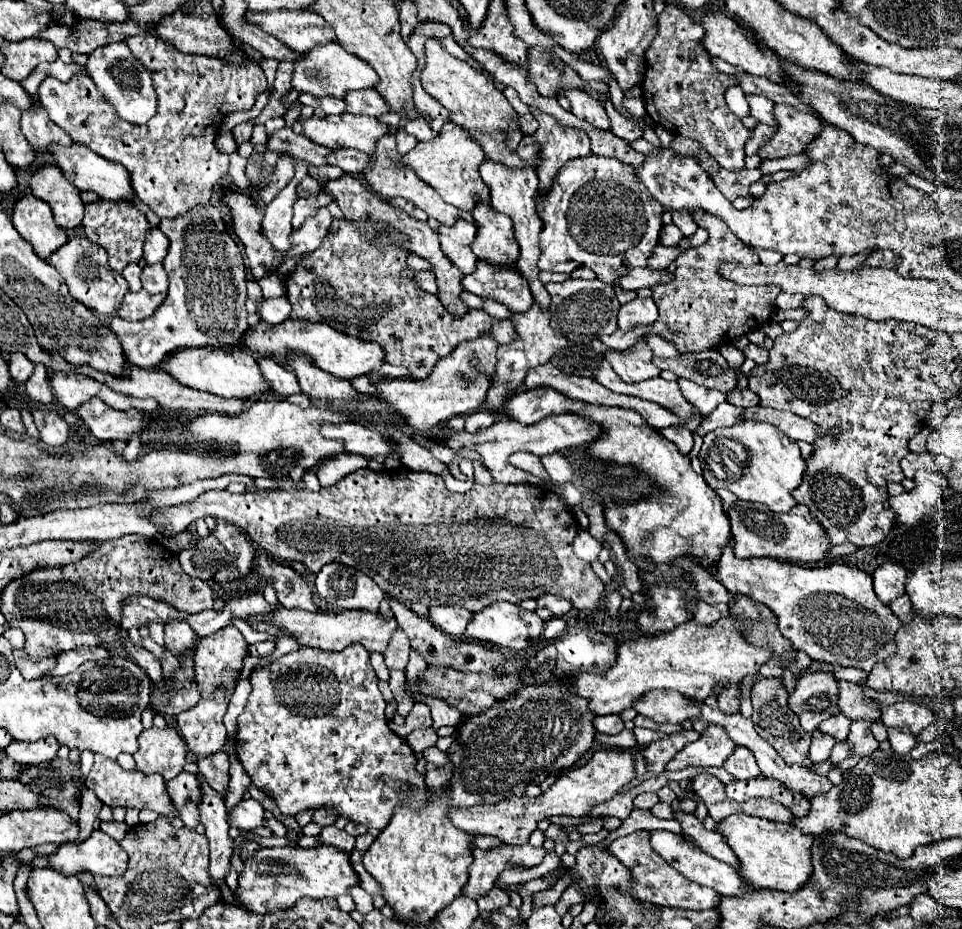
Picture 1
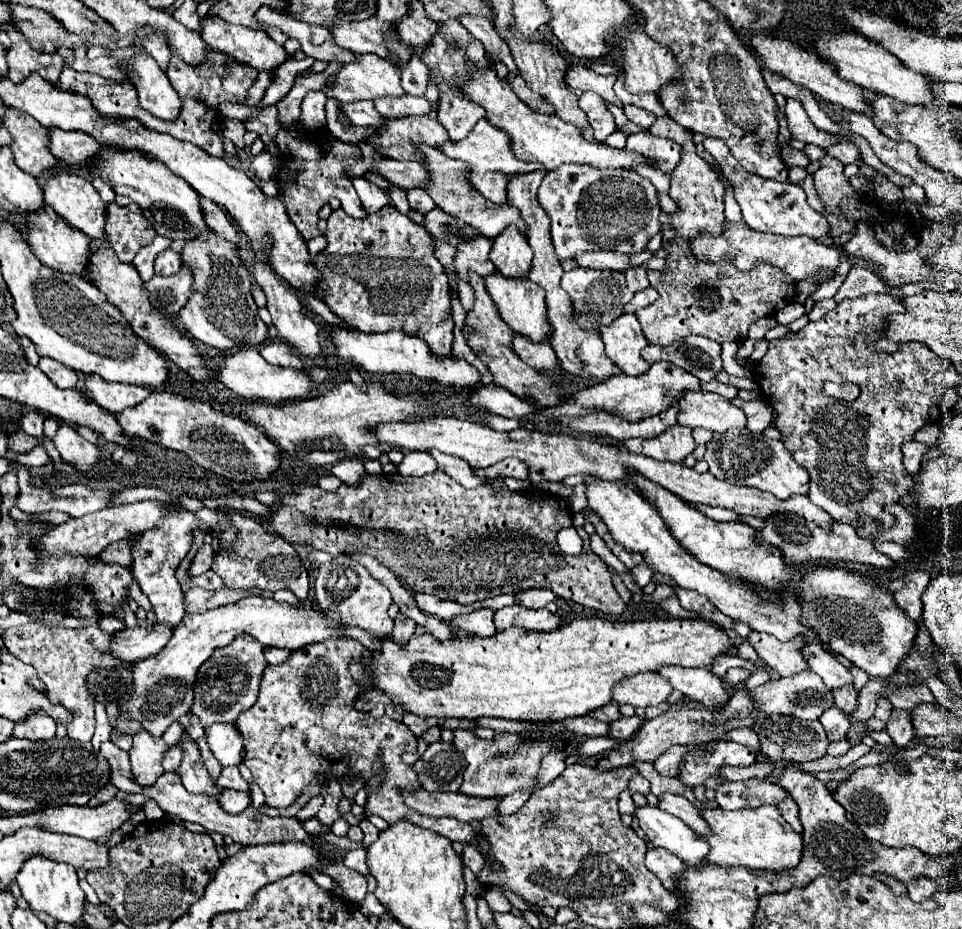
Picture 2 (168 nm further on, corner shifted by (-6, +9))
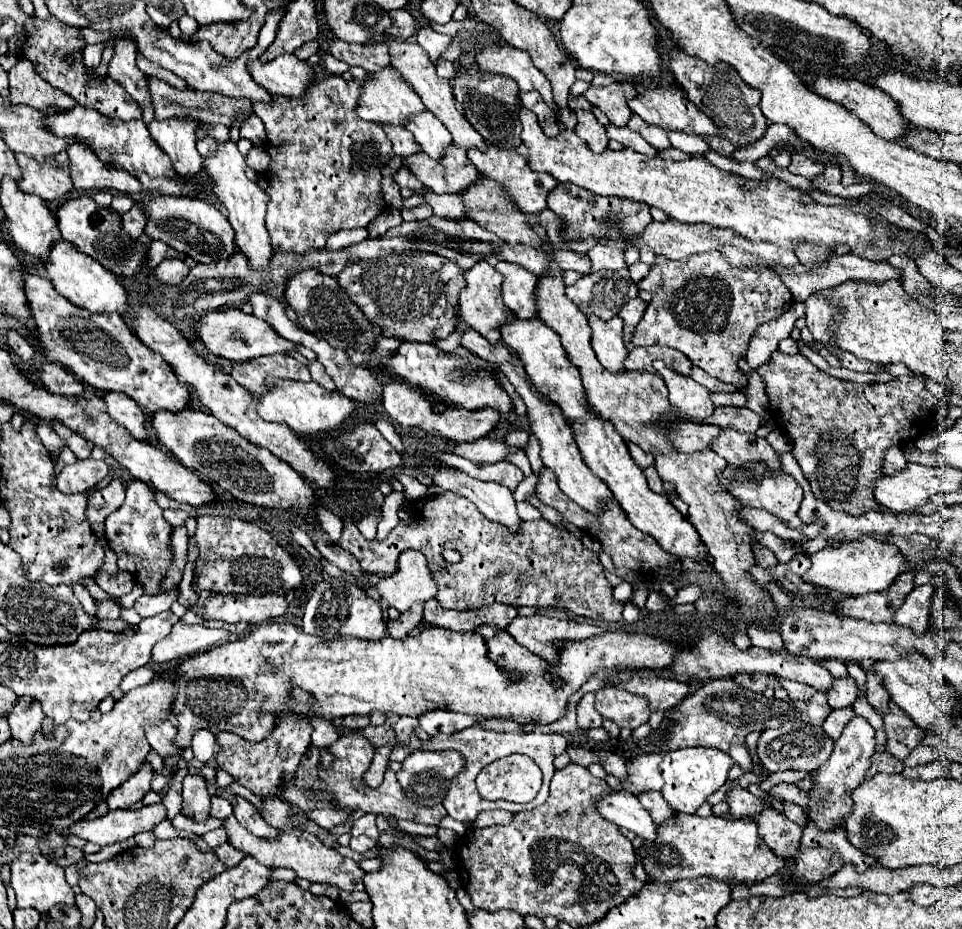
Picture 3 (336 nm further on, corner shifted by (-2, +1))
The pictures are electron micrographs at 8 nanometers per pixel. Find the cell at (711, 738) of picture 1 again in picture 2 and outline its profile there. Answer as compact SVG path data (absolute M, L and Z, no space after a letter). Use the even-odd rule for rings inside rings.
M671 746L667 748L667 752L663 752L655 762L655 770L661 774L661 776L677 776L679 772L679 764L683 760L683 756L693 750L695 746Z

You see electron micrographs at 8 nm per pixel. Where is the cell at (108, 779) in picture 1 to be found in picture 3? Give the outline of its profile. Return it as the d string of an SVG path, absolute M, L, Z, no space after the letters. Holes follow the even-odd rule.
M227 816L223 820L223 828L225 828L227 840L233 848L241 850L243 854L255 856L257 862L263 866L291 868L293 872L297 872L299 878L305 878L309 882L335 884L341 890L363 890L363 874L365 872L357 866L357 862L351 858L345 858L339 852L335 852L333 848L325 846L315 834L309 834L299 828L283 828L283 830L277 830L275 838L259 838L259 836L251 836L251 832L247 832L247 828L243 828L235 816Z

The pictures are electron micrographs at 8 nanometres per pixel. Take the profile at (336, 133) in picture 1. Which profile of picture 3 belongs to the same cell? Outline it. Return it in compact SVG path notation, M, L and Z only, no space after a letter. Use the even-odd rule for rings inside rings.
M453 142L445 148L439 160L433 160L425 152L415 152L403 158L403 166L435 194L457 194L459 188L467 188L477 176L467 160L467 152Z

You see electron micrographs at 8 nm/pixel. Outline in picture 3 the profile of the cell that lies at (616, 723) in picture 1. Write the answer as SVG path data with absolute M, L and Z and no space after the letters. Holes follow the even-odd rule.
M585 694L579 702L577 702L577 722L583 730L589 728L599 728L603 724L603 716L597 712L595 708L595 694Z

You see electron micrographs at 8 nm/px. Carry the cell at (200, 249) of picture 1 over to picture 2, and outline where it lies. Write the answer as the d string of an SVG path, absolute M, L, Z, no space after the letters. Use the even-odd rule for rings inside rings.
M211 234L209 240L189 240L181 252L183 264L193 270L195 292L187 306L179 312L179 324L193 338L221 352L257 348L267 340L267 326L257 314L257 306L251 296L251 278L241 258L235 254L231 242Z

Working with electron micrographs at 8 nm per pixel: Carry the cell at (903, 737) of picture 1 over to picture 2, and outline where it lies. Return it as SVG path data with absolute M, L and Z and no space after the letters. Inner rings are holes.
M893 710L891 718L887 722L887 734L893 738L893 742L901 748L905 748L911 738L915 736L913 724L911 724L911 712L909 710Z

